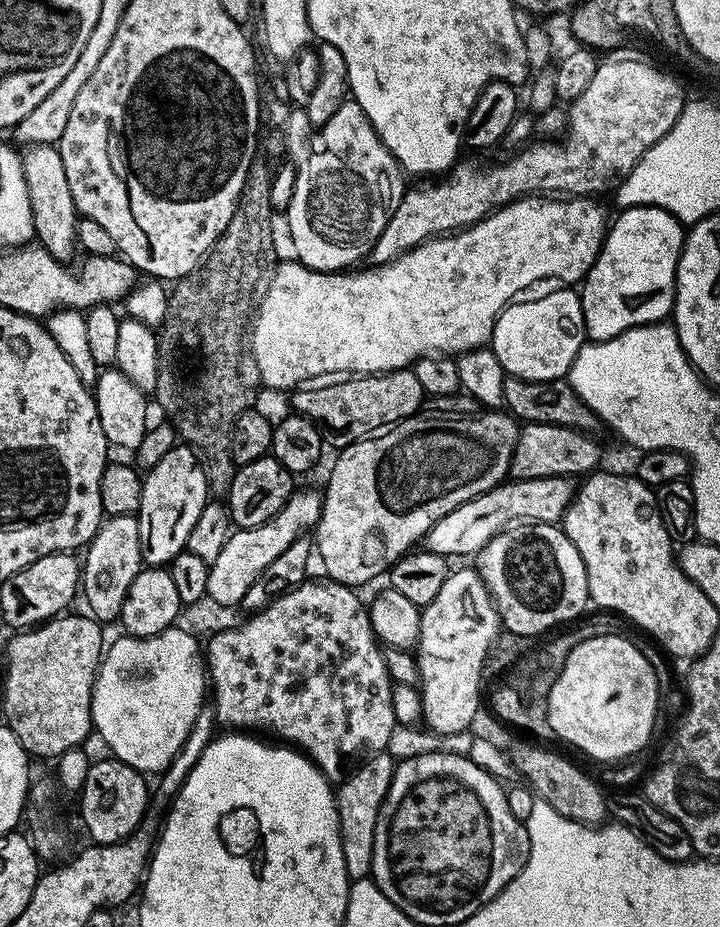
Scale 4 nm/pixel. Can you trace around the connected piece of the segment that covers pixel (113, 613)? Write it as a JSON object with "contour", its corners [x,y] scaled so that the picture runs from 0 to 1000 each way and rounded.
{"contour":[[[151,557],[140,564],[139,571],[131,576],[131,580],[119,589],[119,594],[114,600],[114,647],[122,650],[121,659],[126,661],[135,670],[160,670],[169,658],[169,649],[175,649],[175,641],[181,636],[181,628],[192,624],[196,612],[200,608],[197,602],[197,589],[192,580],[193,560],[189,557]]]}

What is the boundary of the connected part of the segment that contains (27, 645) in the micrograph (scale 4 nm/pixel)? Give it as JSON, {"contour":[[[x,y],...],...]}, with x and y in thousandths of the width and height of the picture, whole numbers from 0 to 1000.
{"contour":[[[85,662],[54,675],[29,681],[6,699],[6,777],[40,817],[81,818],[92,809],[110,807],[128,783],[128,741],[133,724],[147,702],[147,689],[138,672],[126,663]]]}

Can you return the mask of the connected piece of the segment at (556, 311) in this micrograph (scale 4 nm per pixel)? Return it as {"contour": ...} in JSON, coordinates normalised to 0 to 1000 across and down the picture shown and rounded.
{"contour":[[[772,309],[768,315],[757,319],[744,319],[740,324],[718,323],[694,338],[683,357],[681,374],[692,386],[701,402],[732,410],[781,410],[788,407],[792,395],[803,382],[803,378],[814,369],[811,357],[811,340],[804,314],[789,309]]]}

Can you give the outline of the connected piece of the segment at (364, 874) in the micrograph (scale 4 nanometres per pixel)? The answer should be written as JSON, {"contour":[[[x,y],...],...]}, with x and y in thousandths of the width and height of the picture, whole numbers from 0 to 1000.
{"contour":[[[535,809],[513,814],[511,821],[465,851],[467,873],[475,904],[475,926],[481,926],[481,943],[485,950],[510,949],[517,943],[519,926],[519,891],[525,889],[525,874],[542,850],[551,821],[544,820],[543,810]]]}

